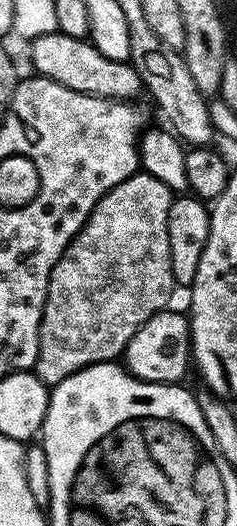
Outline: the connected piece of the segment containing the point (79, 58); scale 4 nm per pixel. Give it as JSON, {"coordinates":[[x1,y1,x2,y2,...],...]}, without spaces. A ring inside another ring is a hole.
{"coordinates":[[42,35,33,40,34,67,39,76,56,81,68,89,85,95,99,95,105,99,137,100,140,84,136,69,129,62,121,63,104,57,94,44,86,39,73,39,67,35]]}

